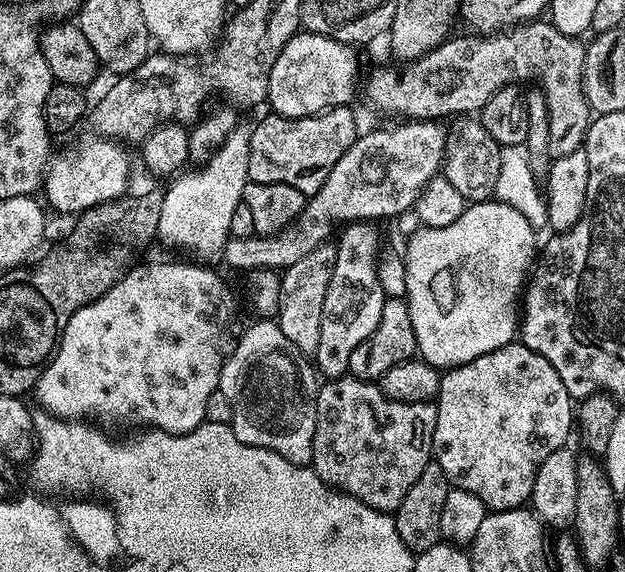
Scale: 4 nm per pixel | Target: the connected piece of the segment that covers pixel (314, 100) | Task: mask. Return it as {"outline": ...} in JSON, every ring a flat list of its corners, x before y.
{"outline":[[299,30,280,50,280,58,276,58,276,66,272,66,272,74,268,82,268,104,277,115,287,116,295,120,301,116,317,116,327,108,340,108,351,103,354,96,354,83,358,80,358,56,355,45,341,44,327,36,315,32]]}

